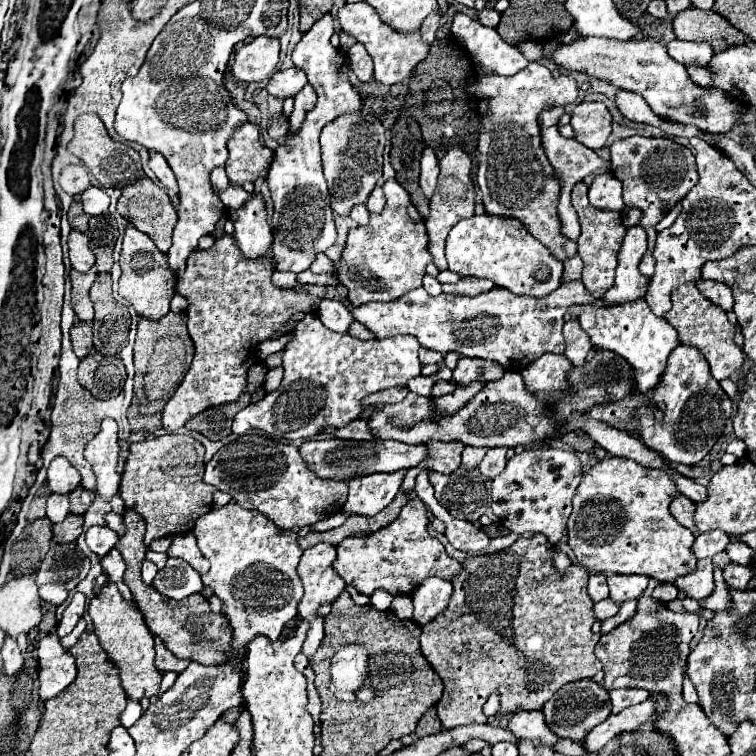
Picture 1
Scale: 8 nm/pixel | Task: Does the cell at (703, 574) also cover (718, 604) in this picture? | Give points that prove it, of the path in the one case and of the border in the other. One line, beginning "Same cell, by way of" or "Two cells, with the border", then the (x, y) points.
Two cells, with the border (702, 603), (703, 600), (706, 600), (714, 592), (714, 567)

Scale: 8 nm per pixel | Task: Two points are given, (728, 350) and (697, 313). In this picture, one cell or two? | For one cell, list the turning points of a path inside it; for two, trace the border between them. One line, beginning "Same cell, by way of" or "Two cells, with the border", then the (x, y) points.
Same cell, by way of (726, 349), (715, 328)

